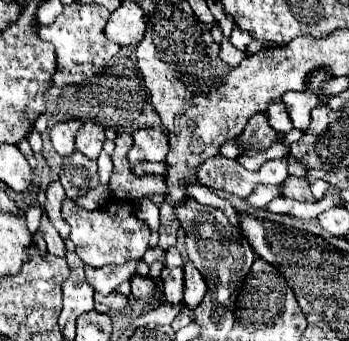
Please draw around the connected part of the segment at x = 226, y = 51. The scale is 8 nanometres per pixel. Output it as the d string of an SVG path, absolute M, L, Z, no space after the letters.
M223 38L221 40L221 58L231 64L231 66L237 66L237 62L241 62L243 58L247 58L247 54L243 50L237 50L229 38Z

